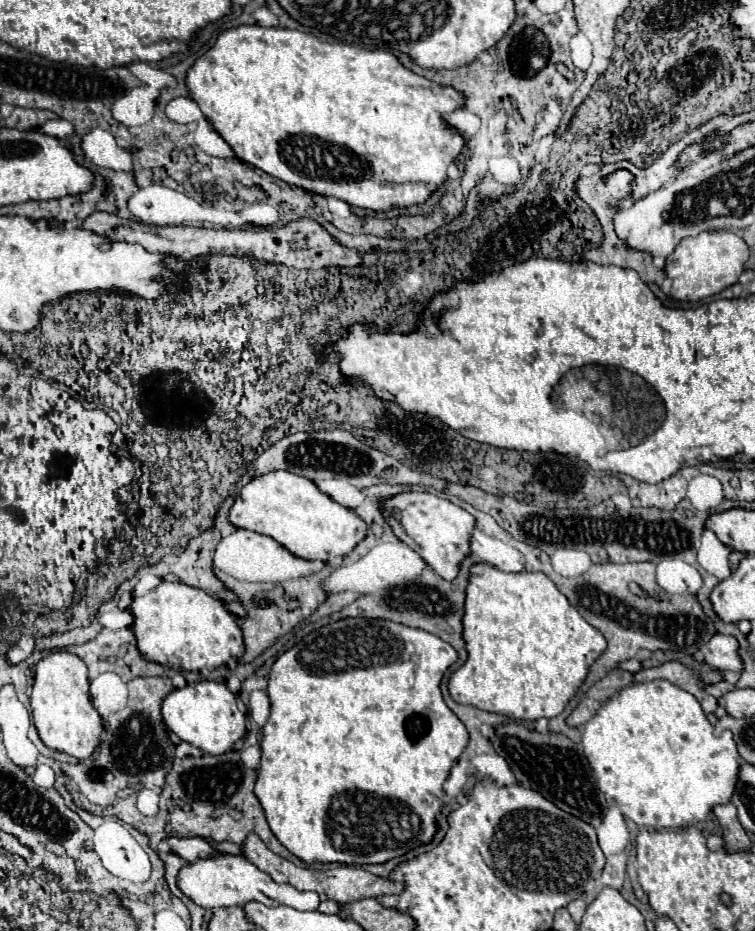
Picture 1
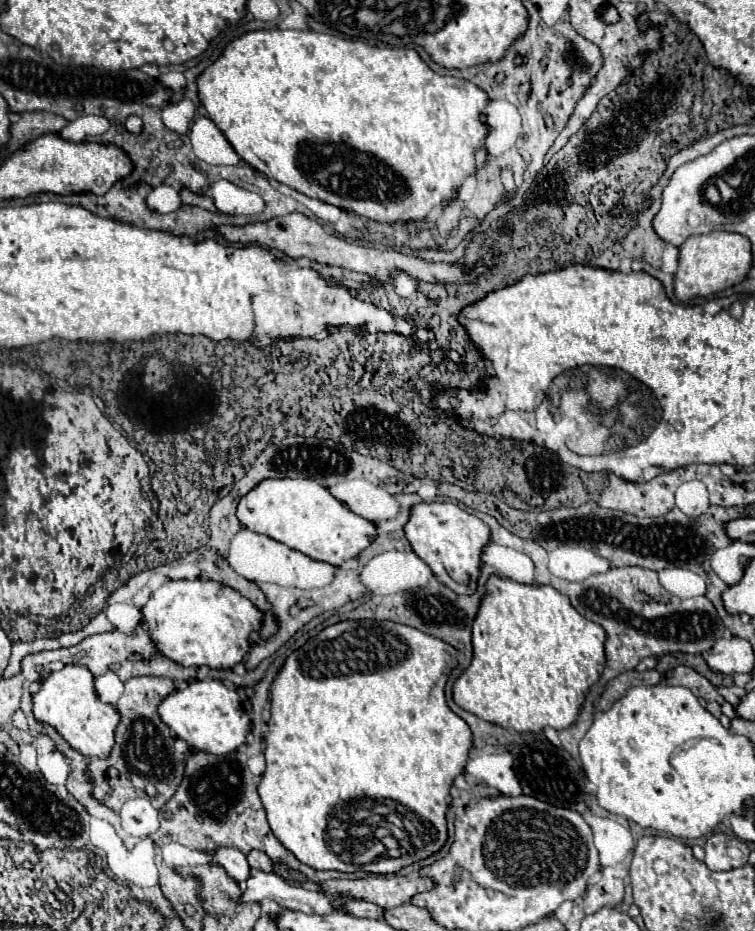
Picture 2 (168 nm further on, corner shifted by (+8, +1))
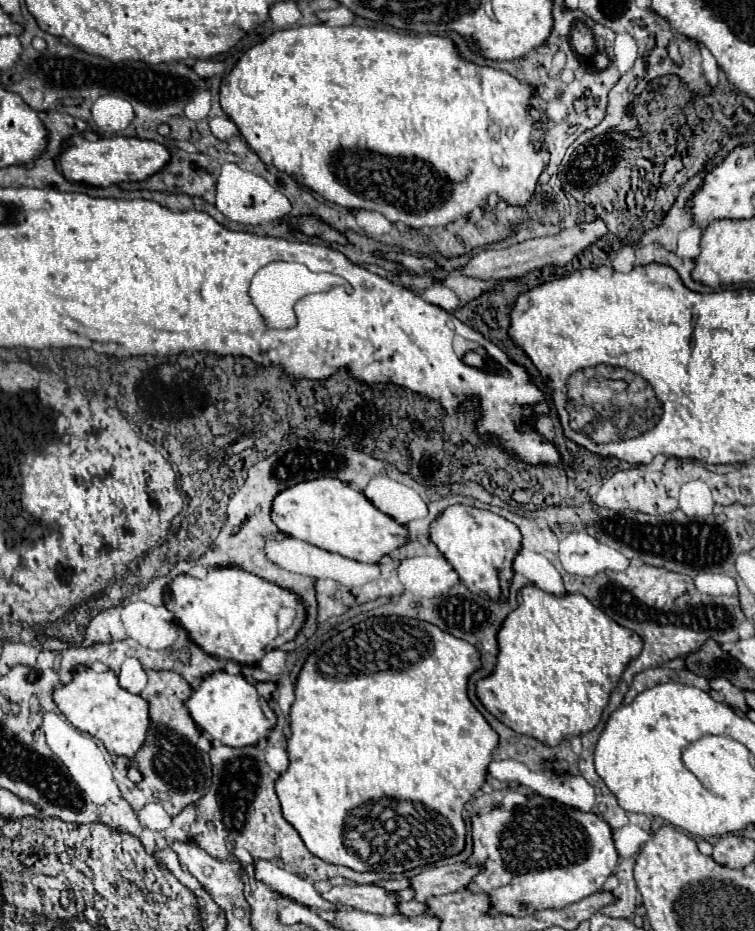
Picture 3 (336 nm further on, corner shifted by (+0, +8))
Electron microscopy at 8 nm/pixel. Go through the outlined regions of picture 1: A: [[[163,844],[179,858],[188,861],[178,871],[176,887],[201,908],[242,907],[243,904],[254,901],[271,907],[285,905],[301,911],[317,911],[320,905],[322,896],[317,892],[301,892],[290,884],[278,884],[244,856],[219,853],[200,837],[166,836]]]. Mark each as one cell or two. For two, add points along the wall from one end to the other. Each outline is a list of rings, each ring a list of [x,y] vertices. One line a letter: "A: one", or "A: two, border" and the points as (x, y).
A: two, border (217, 852), (202, 857), (188, 862)

